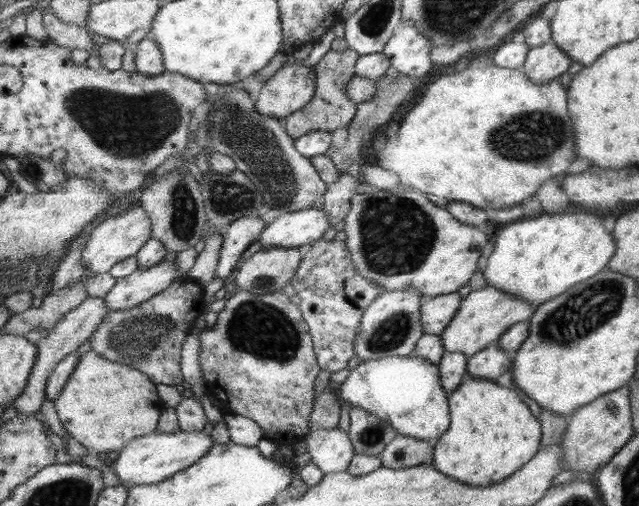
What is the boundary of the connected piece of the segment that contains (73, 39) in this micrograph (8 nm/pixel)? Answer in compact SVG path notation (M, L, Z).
M45 4L43 7L43 27L47 32L49 40L52 40L58 46L63 46L72 51L75 48L78 50L87 50L89 53L94 53L94 43L92 42L92 36L89 30L85 26L78 27L77 24L67 23L60 20L51 9L49 4Z

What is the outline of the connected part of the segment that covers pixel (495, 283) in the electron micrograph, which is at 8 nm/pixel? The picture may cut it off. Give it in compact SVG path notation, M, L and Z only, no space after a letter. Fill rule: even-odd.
M550 213L502 228L483 271L487 286L537 306L596 276L616 252L616 241L604 229L603 219L598 213Z

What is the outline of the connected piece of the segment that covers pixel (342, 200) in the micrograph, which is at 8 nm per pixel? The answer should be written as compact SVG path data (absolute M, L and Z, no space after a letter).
M341 173L334 184L328 184L324 193L322 208L328 215L332 226L340 227L342 220L350 212L352 196L356 195L354 187L362 183L357 173Z

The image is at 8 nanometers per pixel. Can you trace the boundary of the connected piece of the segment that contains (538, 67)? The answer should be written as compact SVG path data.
M553 42L531 48L522 67L524 75L536 85L558 80L573 64L568 54L562 52Z

